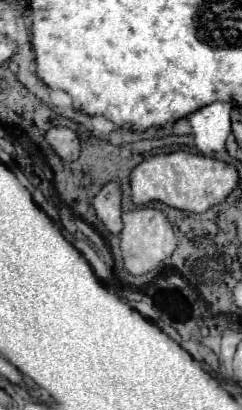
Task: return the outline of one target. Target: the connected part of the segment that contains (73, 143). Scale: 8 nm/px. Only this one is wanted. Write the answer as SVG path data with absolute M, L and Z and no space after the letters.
M52 127L46 133L48 143L52 145L52 149L64 159L64 161L74 161L80 155L80 141L78 135L72 129L66 127Z

